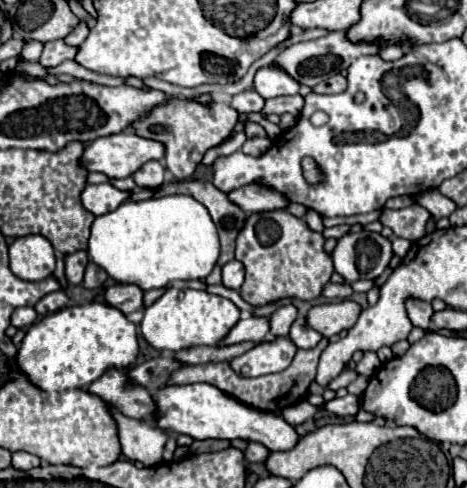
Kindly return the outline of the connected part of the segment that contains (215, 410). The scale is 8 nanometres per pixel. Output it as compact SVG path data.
M188 384L188 386L166 386L154 396L158 406L158 422L156 426L168 432L188 434L196 440L204 438L244 438L250 442L264 444L270 452L274 450L292 450L300 436L282 416L274 416L270 412L256 410L238 402L236 398L220 392L216 386L210 384Z

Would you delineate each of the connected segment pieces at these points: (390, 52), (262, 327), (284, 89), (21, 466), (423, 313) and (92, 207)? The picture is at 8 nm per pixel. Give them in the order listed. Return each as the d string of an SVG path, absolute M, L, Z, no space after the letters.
M388 44L388 46L380 48L380 58L382 60L398 60L402 56L404 56L404 48L400 48L396 44Z
M246 318L240 320L228 336L220 342L220 346L230 346L230 344L240 344L240 342L262 342L270 334L270 324L268 318Z
M268 64L256 70L254 88L264 100L268 100L286 94L298 94L300 84L292 80L292 76L288 76L288 72L284 72L278 64Z
M12 452L12 468L18 468L18 470L30 470L30 468L36 468L40 466L40 458L34 456L34 454L28 454L28 452Z
M408 300L408 318L412 320L414 326L420 326L424 330L430 328L430 318L432 318L432 306L430 302L424 300Z
M110 182L88 184L82 192L82 204L94 216L102 216L116 210L124 200L128 200L128 196L132 196L132 192L120 192L120 188L112 186Z

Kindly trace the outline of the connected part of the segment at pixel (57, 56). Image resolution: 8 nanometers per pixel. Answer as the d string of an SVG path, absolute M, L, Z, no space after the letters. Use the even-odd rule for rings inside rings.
M52 40L48 44L44 44L44 52L40 56L40 64L42 66L58 66L60 62L74 58L76 48L66 46L62 40Z

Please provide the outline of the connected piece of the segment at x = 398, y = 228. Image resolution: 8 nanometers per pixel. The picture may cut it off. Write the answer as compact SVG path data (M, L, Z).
M412 204L402 210L382 210L378 220L382 222L382 226L392 228L394 236L414 242L426 234L424 226L426 226L428 218L430 218L430 214L426 208L422 208L420 204Z

